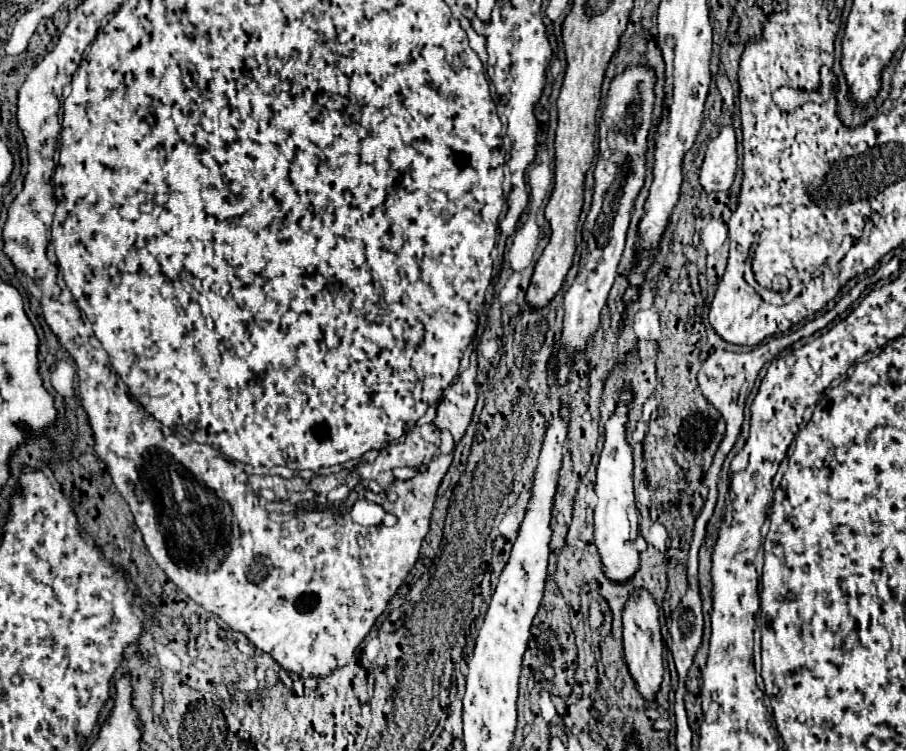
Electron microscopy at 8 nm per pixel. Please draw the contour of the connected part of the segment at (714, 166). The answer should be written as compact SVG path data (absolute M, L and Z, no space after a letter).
M725 126L719 136L707 144L705 160L699 170L699 182L707 194L729 190L737 172L737 152L735 152L735 130Z

